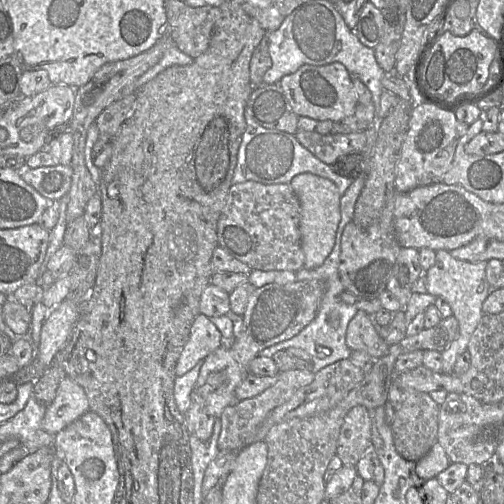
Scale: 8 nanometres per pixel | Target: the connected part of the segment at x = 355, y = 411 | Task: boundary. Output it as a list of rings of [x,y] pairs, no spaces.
[[[361,405],[351,408],[344,417],[337,440],[336,455],[342,460],[343,465],[356,466],[360,458],[372,449],[371,436],[370,410]]]

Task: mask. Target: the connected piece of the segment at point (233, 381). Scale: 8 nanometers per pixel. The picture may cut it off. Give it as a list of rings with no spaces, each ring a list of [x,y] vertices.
[[[221,345],[203,360],[194,389],[203,398],[208,414],[220,418],[224,409],[237,401],[235,390],[244,375],[230,345]]]

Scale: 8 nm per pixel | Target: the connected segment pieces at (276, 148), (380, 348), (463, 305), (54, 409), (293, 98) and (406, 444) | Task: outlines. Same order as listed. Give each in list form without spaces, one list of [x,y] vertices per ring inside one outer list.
[[[245,108],[245,118],[247,126],[237,155],[233,183],[249,180],[264,184],[290,183],[293,177],[298,174],[312,173],[334,182],[342,195],[353,182],[353,177],[342,176],[335,171],[333,166],[319,160],[298,141],[295,134],[267,129],[258,125],[249,116],[247,108]]]
[[[362,310],[357,311],[347,326],[346,344],[351,351],[363,351],[374,360],[386,356],[389,351],[389,345],[372,323],[372,317]]]
[[[438,250],[435,265],[424,272],[428,293],[435,297],[444,298],[451,306],[459,323],[460,334],[458,338],[451,343],[447,350],[442,352],[443,373],[454,373],[454,366],[458,358],[468,350],[469,341],[484,316],[482,304],[493,290],[486,278],[486,261],[472,263],[458,260],[450,252]]]
[[[65,376],[51,403],[46,406],[43,429],[55,435],[90,410],[84,389],[72,378]]]
[[[340,62],[321,66],[302,65],[296,72],[283,76],[279,85],[298,117],[337,122],[351,116],[359,104],[351,74]]]
[[[403,391],[406,399],[391,425],[394,446],[403,458],[421,459],[438,443],[441,405],[429,393]]]

